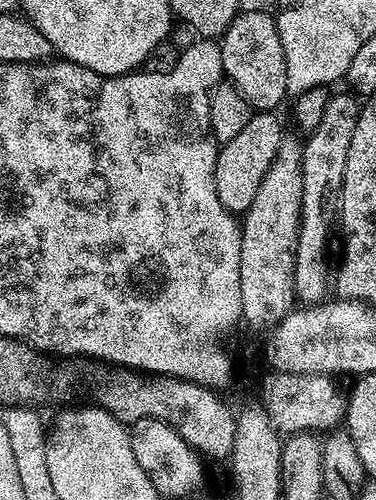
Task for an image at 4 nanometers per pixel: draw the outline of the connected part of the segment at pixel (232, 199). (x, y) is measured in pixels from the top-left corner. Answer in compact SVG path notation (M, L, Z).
M254 111L235 138L220 145L215 166L215 190L228 212L244 214L255 202L255 194L275 158L283 139L281 124L273 112Z

